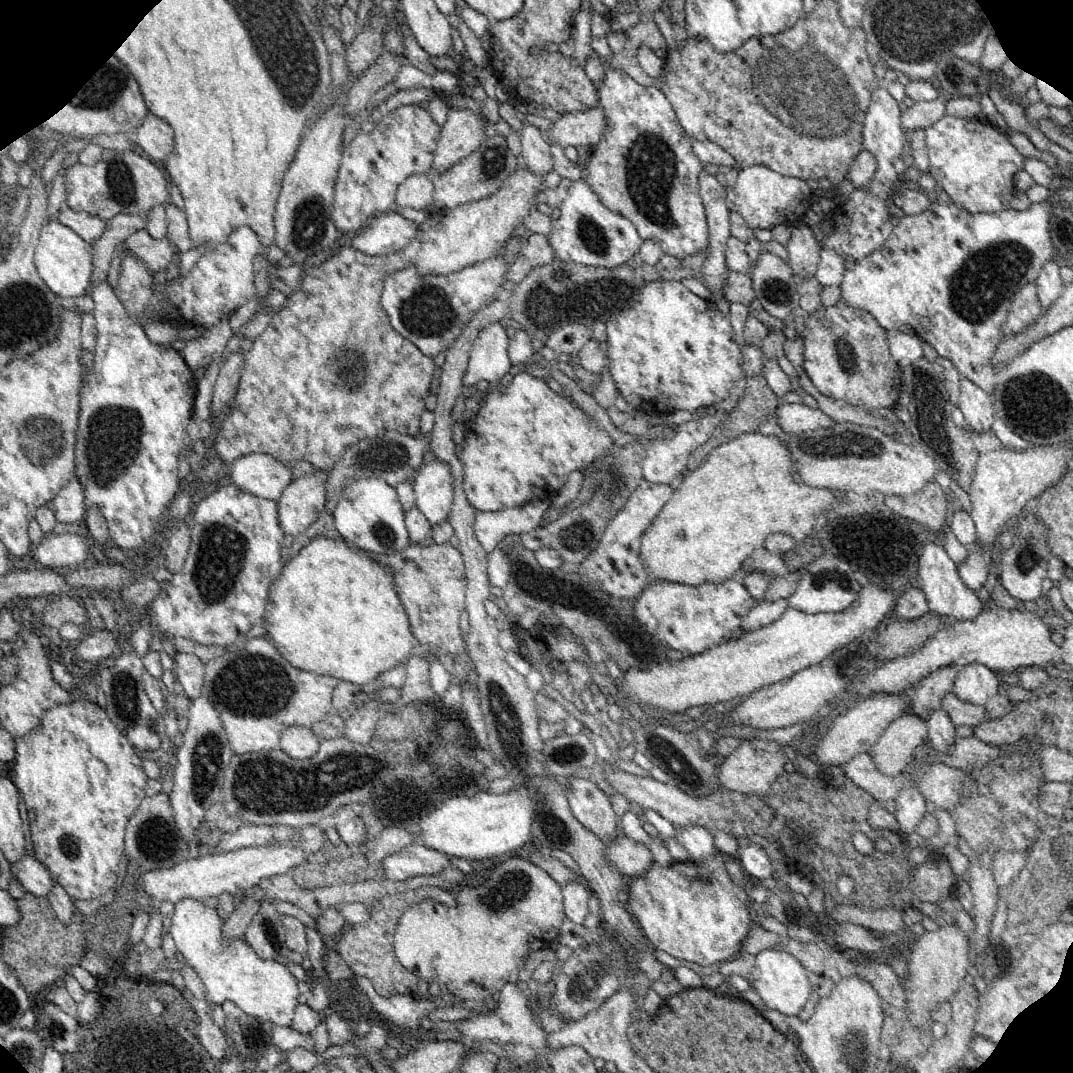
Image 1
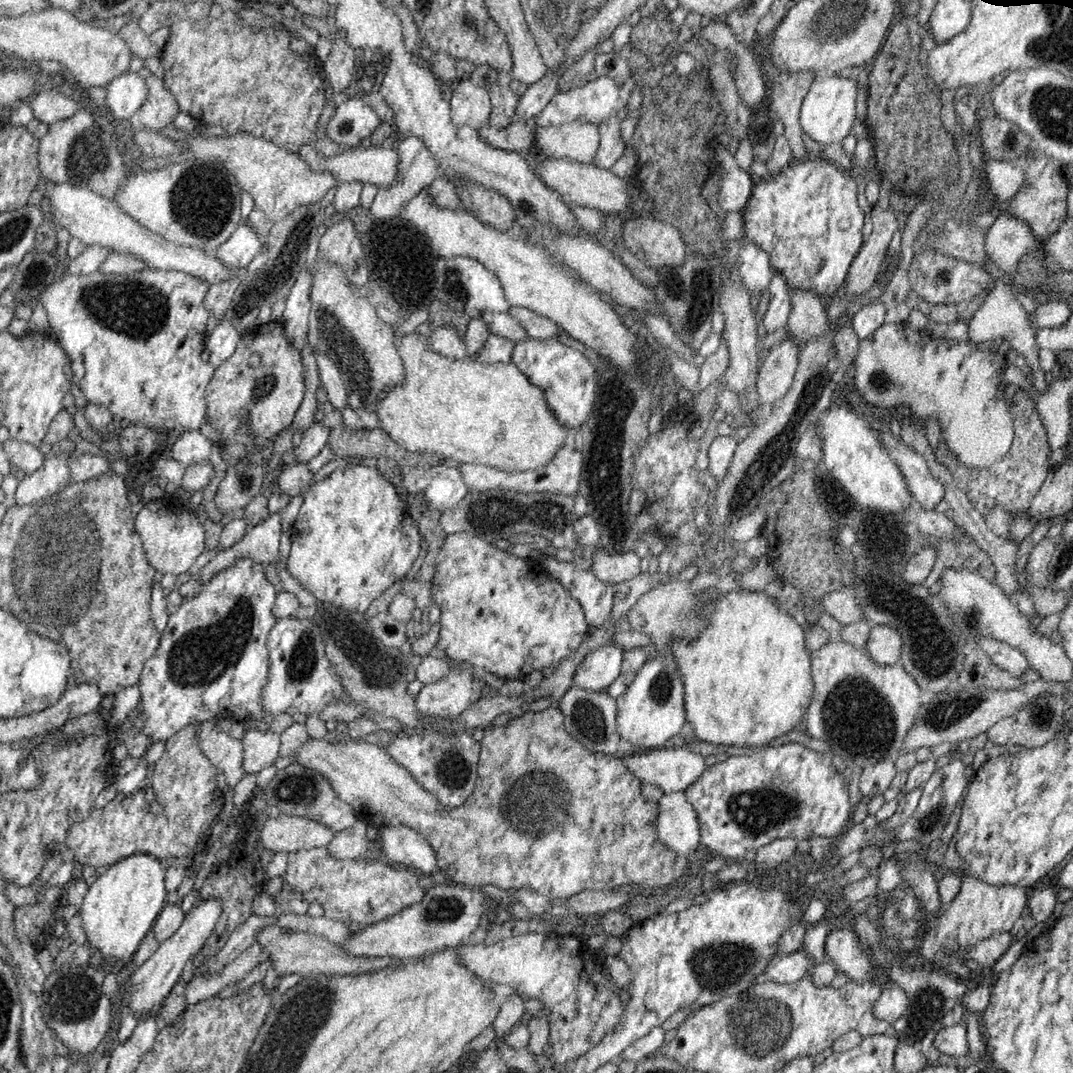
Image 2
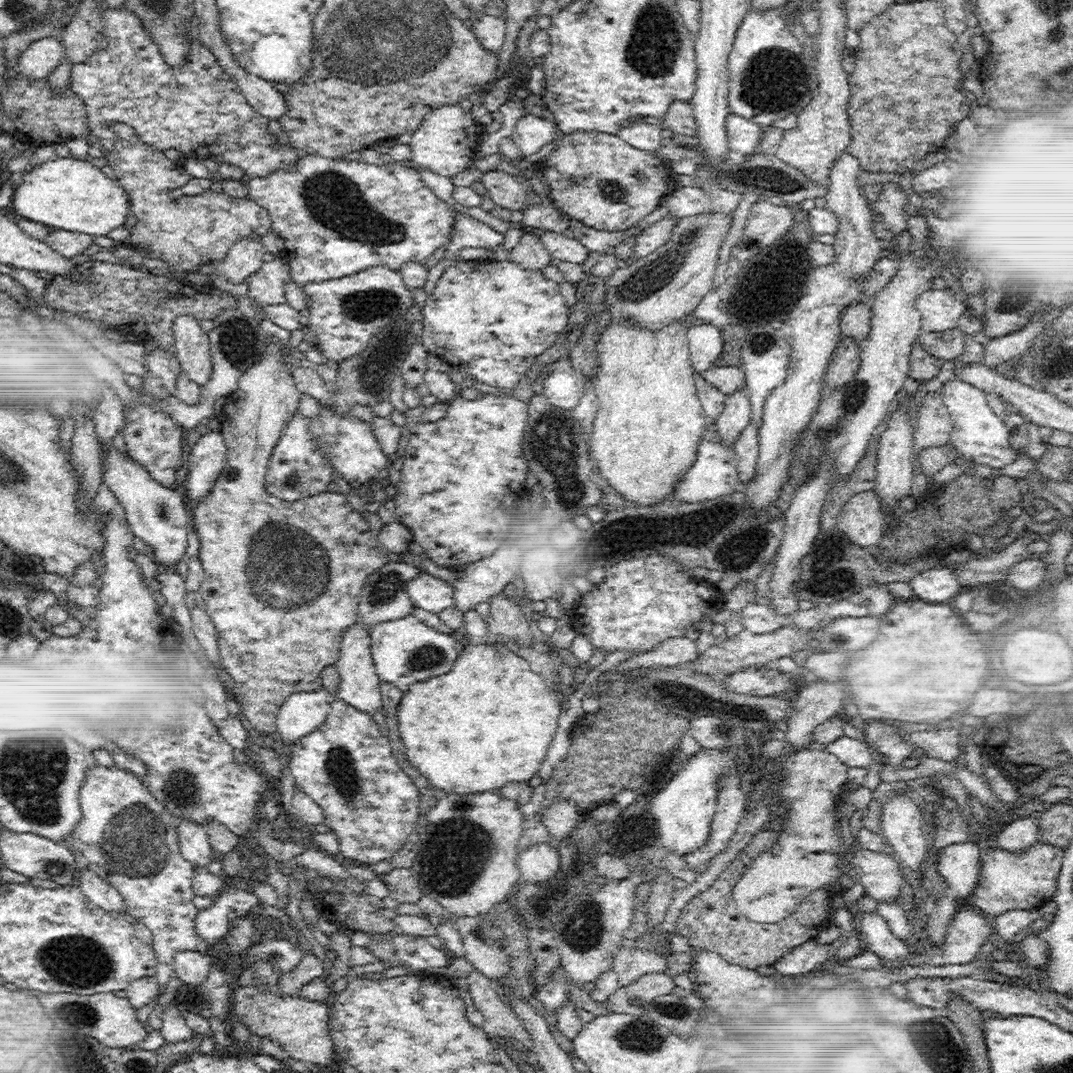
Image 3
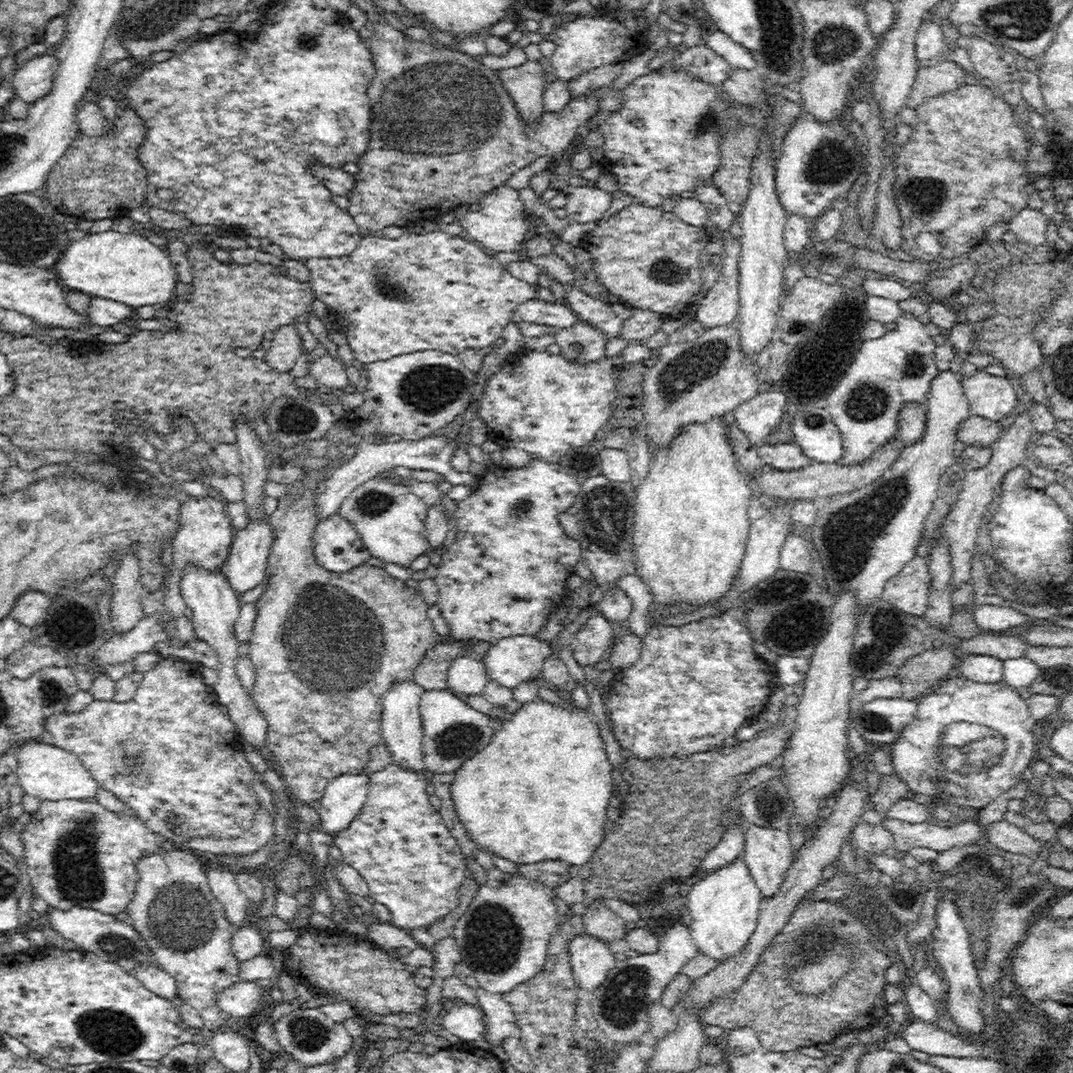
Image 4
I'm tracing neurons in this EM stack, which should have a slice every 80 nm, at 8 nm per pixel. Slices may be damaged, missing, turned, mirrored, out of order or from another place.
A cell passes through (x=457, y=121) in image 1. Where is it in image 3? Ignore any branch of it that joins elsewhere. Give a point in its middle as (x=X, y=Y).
(x=192, y=346)

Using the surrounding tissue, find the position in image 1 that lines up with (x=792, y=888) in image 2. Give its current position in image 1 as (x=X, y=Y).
(x=140, y=541)

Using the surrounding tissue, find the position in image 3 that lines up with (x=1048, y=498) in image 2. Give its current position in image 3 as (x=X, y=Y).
(x=720, y=973)

